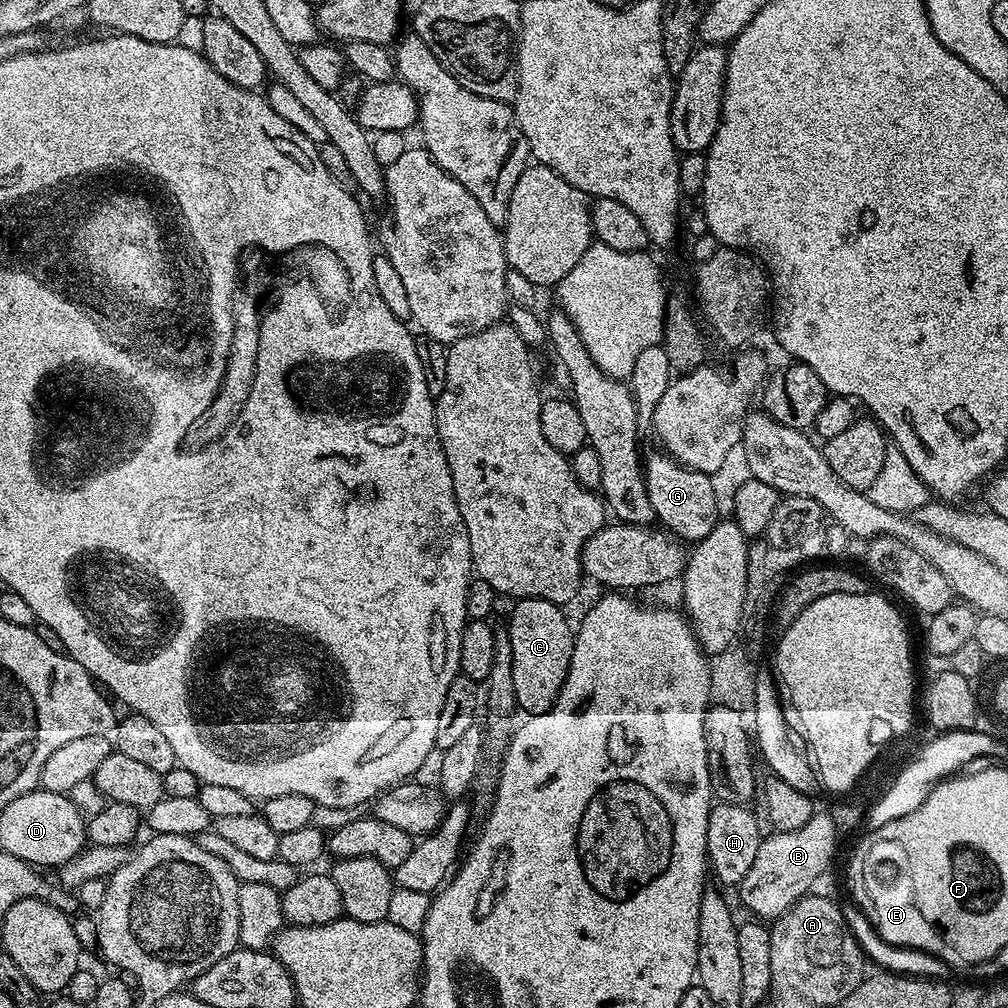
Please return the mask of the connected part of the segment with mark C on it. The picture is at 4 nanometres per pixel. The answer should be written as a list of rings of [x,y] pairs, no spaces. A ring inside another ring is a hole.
[[[526,598],[516,600],[513,605],[506,631],[510,638],[516,706],[521,713],[537,716],[554,706],[566,682],[572,657],[574,628],[568,625],[564,617],[565,609],[549,600]]]

